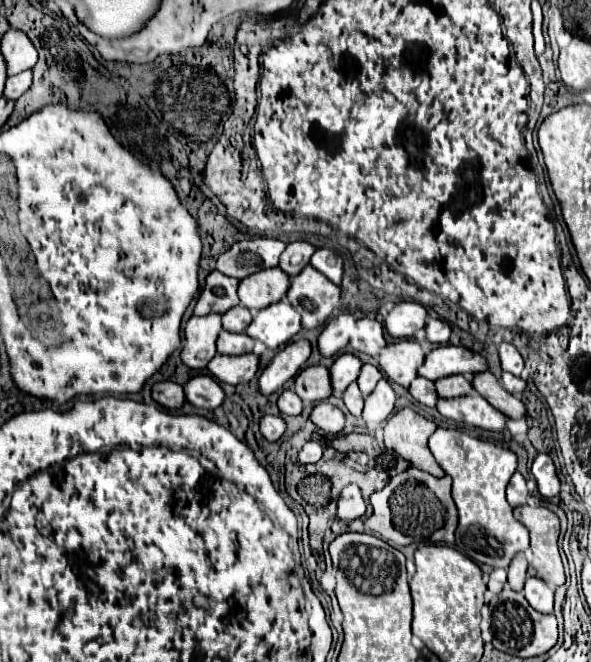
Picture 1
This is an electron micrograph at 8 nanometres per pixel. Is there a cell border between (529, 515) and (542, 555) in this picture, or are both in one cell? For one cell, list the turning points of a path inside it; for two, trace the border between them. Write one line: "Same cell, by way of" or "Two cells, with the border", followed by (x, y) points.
Same cell, by way of (542, 536)

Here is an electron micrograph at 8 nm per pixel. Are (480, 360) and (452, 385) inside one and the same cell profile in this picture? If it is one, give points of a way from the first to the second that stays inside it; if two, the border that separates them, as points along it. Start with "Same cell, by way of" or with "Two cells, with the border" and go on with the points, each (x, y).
Two cells, with the border (436, 381), (440, 380), (441, 378), (447, 378), (447, 376), (457, 374), (462, 374), (463, 376), (471, 378)

